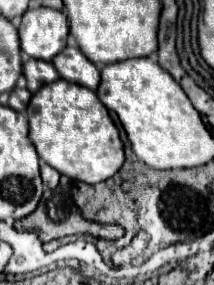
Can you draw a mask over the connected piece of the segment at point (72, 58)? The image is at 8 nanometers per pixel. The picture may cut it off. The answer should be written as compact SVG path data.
M66 46L58 56L54 56L54 66L60 78L96 90L100 84L100 70L80 52L76 46Z

